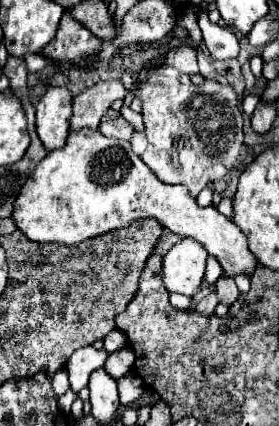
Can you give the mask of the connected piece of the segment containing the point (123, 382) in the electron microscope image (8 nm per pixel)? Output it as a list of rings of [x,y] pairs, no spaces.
[[[128,373],[118,379],[118,391],[120,391],[120,403],[130,405],[138,401],[140,395],[144,393],[144,383],[142,379],[138,379],[136,373]]]

